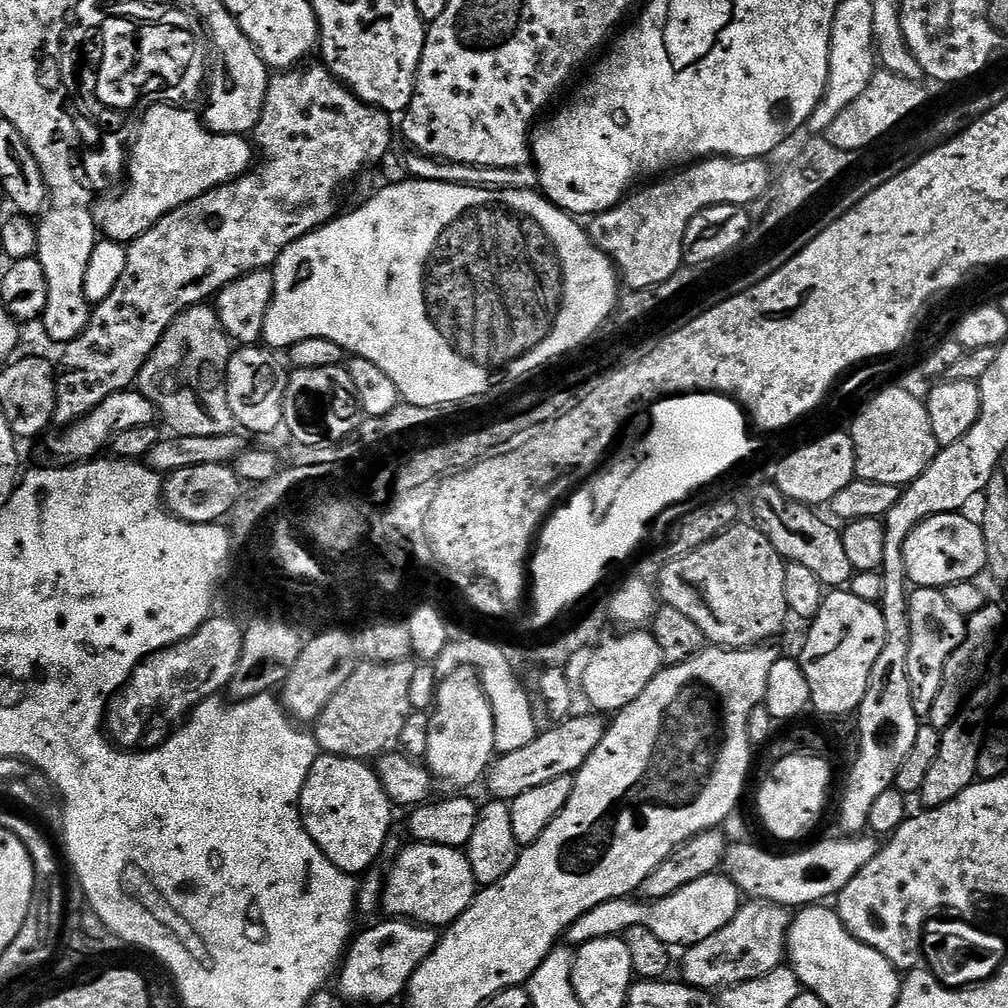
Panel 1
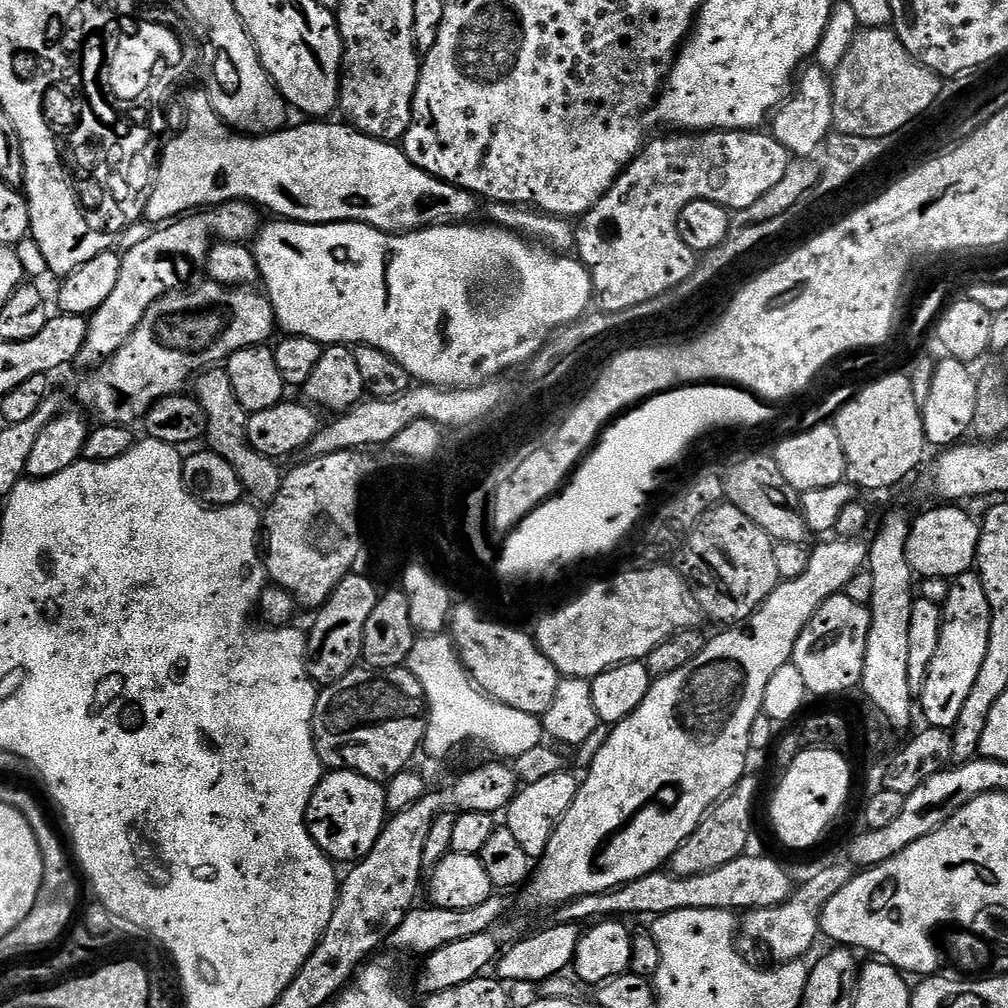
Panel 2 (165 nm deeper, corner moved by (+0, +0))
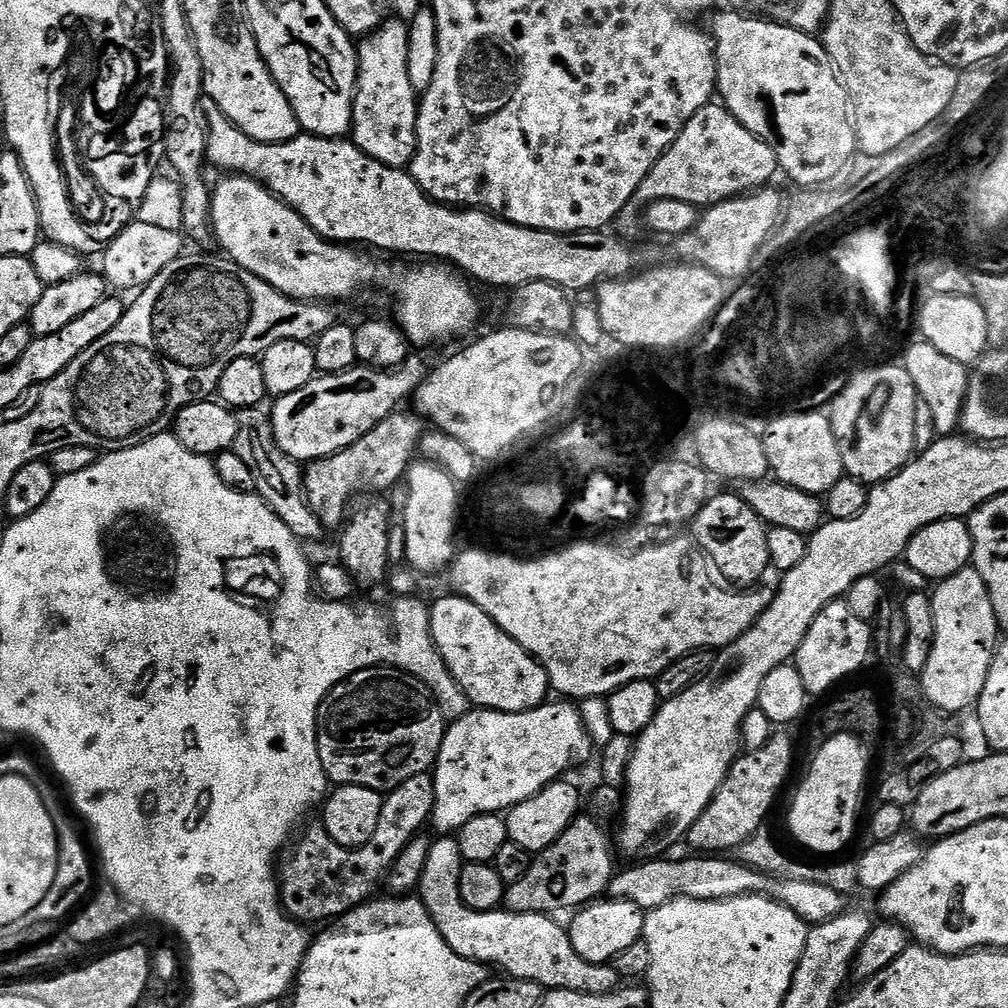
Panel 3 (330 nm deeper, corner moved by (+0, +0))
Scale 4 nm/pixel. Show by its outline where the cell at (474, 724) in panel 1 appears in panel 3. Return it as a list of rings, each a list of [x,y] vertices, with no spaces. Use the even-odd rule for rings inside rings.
[[[444,834],[433,839],[430,850],[426,854],[426,862],[418,889],[420,900],[426,906],[434,926],[438,926],[438,934],[442,934],[442,938],[450,946],[450,950],[454,950],[467,960],[477,960],[480,964],[487,964],[493,969],[501,968],[504,971],[501,973],[507,974],[511,979],[538,982],[545,990],[570,990],[571,992],[601,996],[610,994],[621,987],[622,977],[616,973],[616,969],[611,963],[591,964],[586,962],[586,958],[582,958],[576,953],[568,937],[567,927],[556,921],[559,919],[543,912],[510,912],[507,910],[475,912],[470,910],[470,906],[466,906],[466,902],[462,902],[460,897],[460,875],[465,863],[466,861],[460,856],[460,847],[456,844],[455,835]]]

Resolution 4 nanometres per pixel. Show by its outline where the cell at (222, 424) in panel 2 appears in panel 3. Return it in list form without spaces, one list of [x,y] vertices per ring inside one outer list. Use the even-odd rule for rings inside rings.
[[[241,408],[238,412],[238,436],[234,451],[246,466],[256,475],[256,492],[272,507],[274,514],[290,526],[291,532],[301,540],[309,542],[322,535],[324,528],[320,525],[321,517],[308,504],[304,494],[304,474],[301,461],[290,458],[283,452],[274,438],[272,417],[267,411],[254,408]]]

